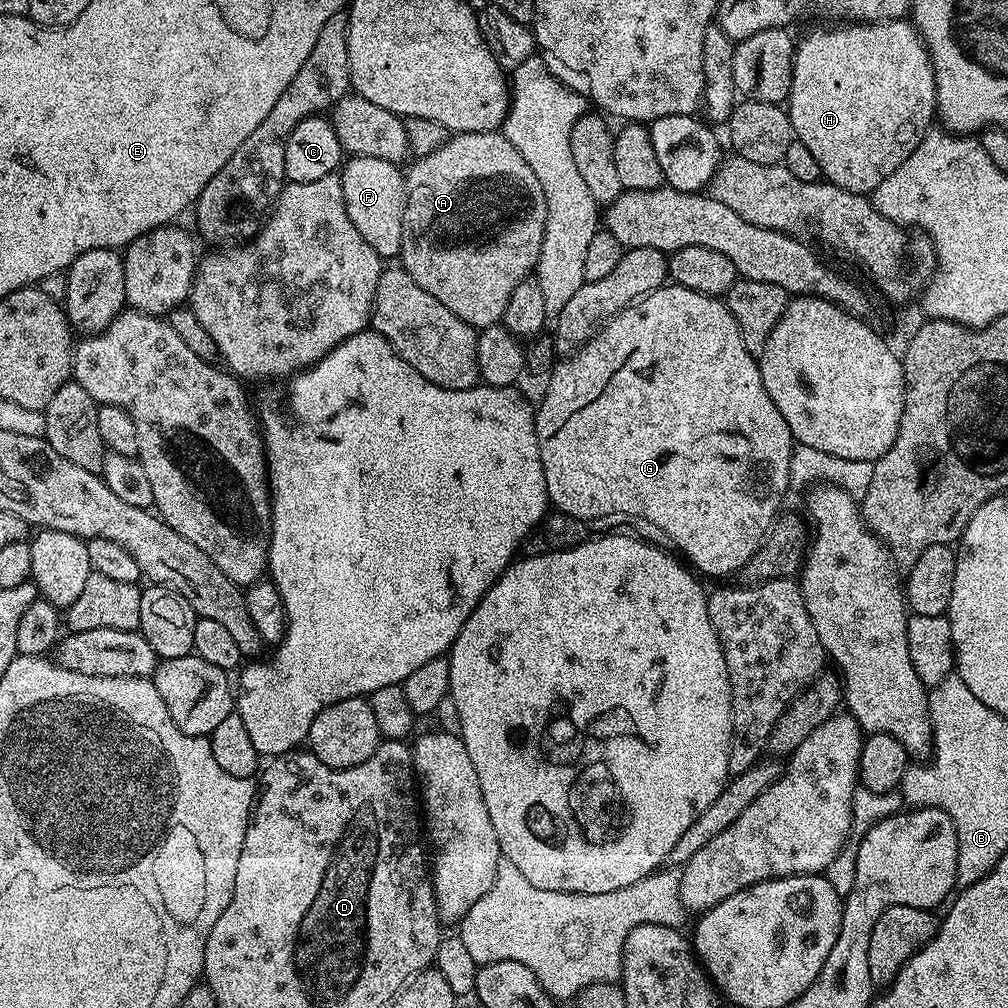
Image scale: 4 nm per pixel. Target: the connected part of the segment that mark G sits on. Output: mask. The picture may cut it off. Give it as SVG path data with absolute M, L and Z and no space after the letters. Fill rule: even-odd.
M665 283L663 288L648 293L639 302L621 310L575 354L561 359L553 367L546 383L548 389L540 400L540 408L538 404L535 409L536 433L548 499L555 511L585 522L604 520L607 516L632 516L636 520L649 520L651 524L658 526L658 530L667 539L669 536L684 551L683 559L697 573L728 576L731 572L739 573L748 565L750 558L754 558L754 554L772 531L773 524L782 512L780 503L783 502L784 495L790 492L790 458L794 441L790 426L786 426L786 418L778 414L774 398L770 398L770 394L766 394L766 386L762 386L757 357L746 350L742 330L738 330L738 322L734 322L723 299L686 290L680 284Z

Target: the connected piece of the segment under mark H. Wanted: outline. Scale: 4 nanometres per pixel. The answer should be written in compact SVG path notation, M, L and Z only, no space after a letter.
M904 18L885 20L882 24L852 22L847 26L828 27L832 28L826 29L825 32L812 32L801 44L799 41L795 45L792 61L792 89L786 101L786 111L792 123L795 139L802 146L806 146L806 150L810 150L810 154L814 154L814 159L820 167L820 175L827 183L838 186L847 192L870 194L875 188L882 186L882 182L886 182L886 178L890 178L890 174L894 174L894 170L898 170L898 166L902 166L902 162L906 162L906 158L910 158L910 154L914 154L918 142L922 142L922 138L933 127L937 111L936 79L934 78L934 69L932 69L932 60L928 56L924 41L920 38L920 33Z

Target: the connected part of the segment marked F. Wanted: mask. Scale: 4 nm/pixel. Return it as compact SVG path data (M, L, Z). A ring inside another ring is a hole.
M352 156L339 173L342 182L346 212L354 230L374 246L381 258L399 257L404 247L404 211L408 209L406 176L397 165L382 158Z

